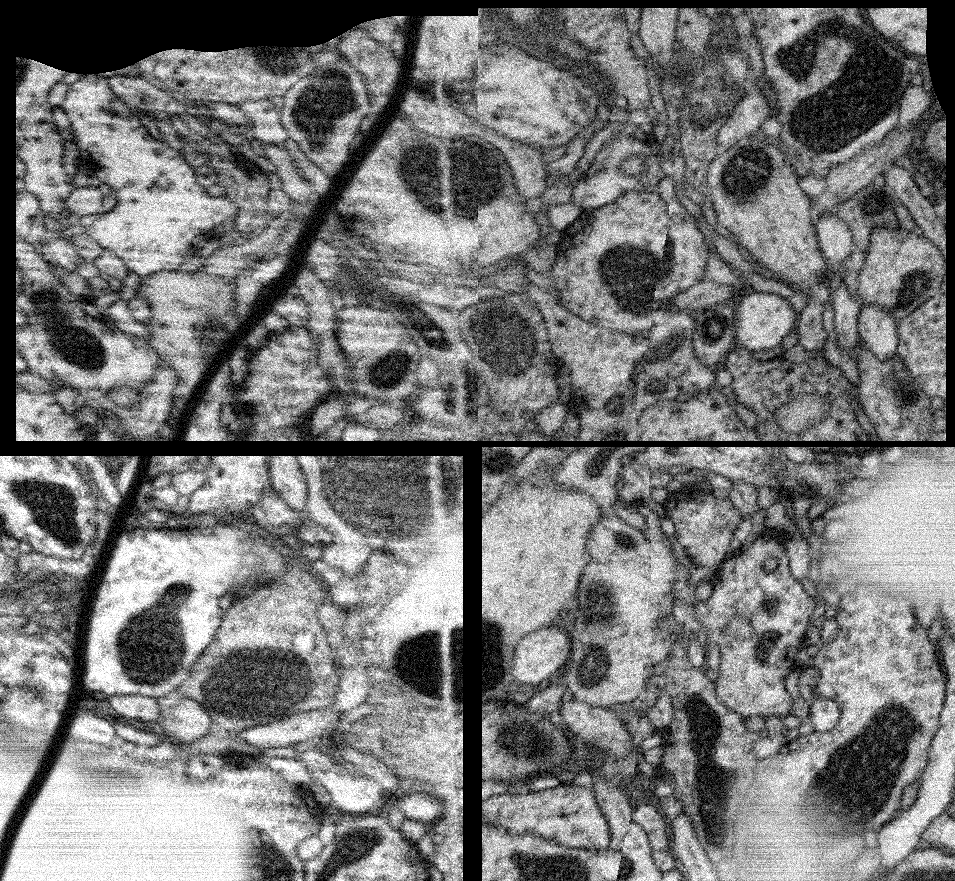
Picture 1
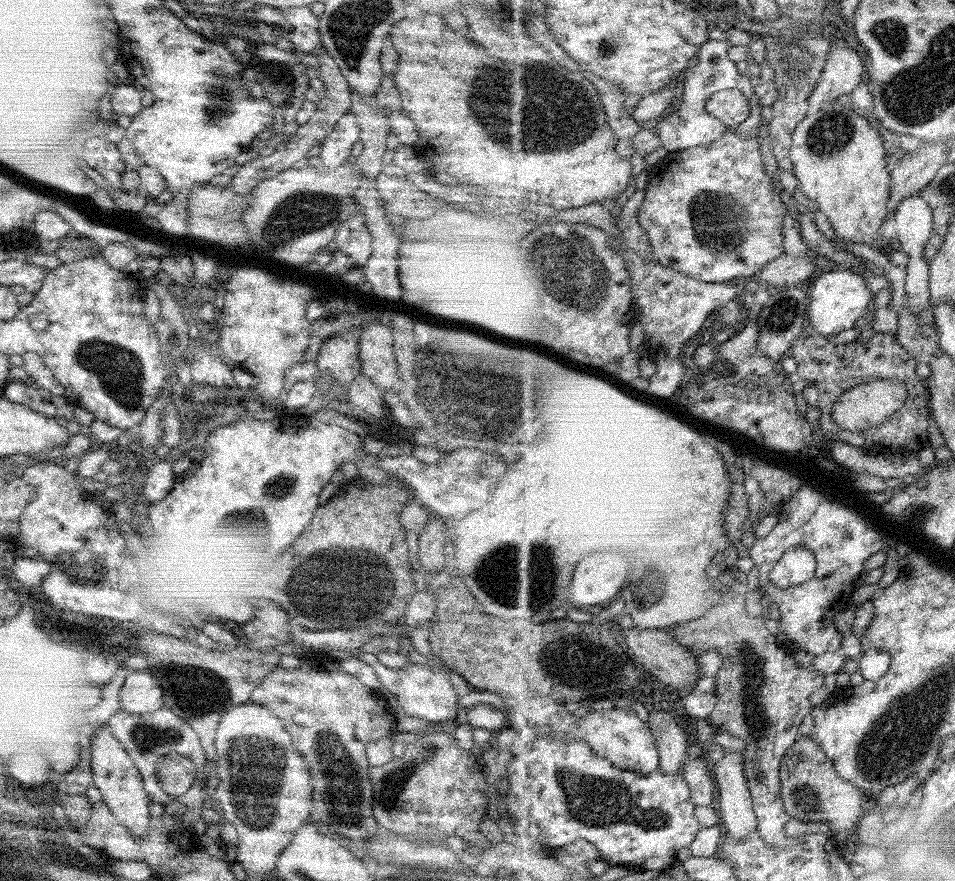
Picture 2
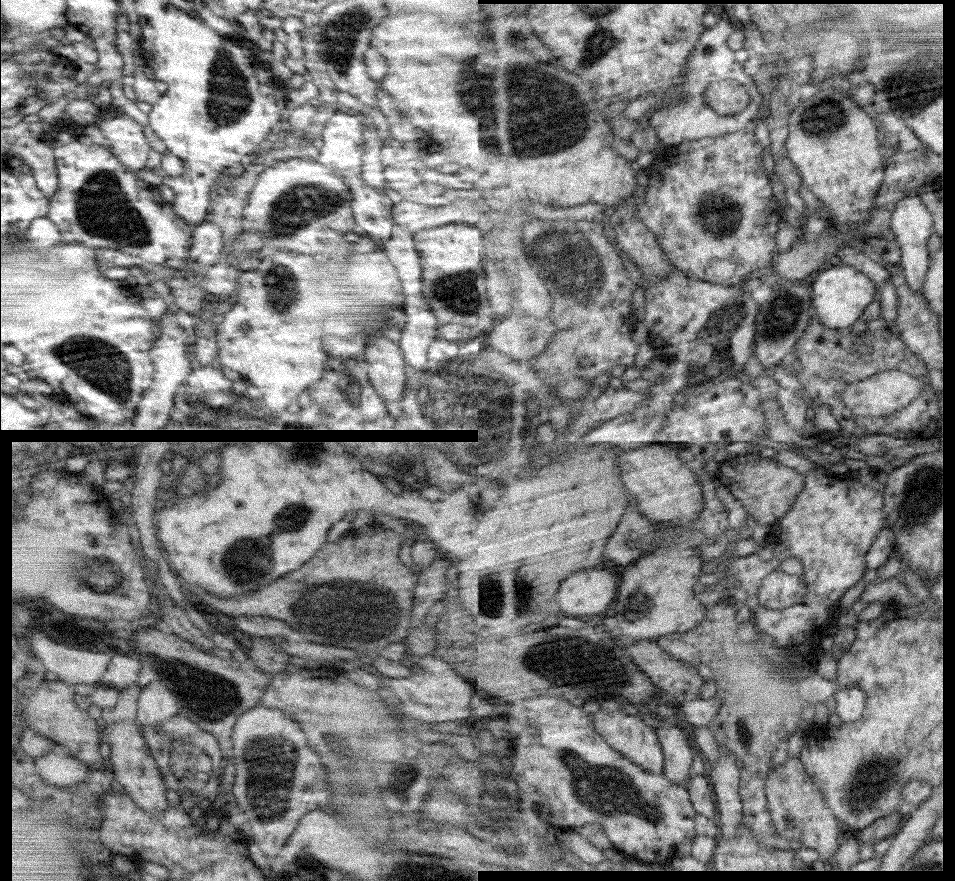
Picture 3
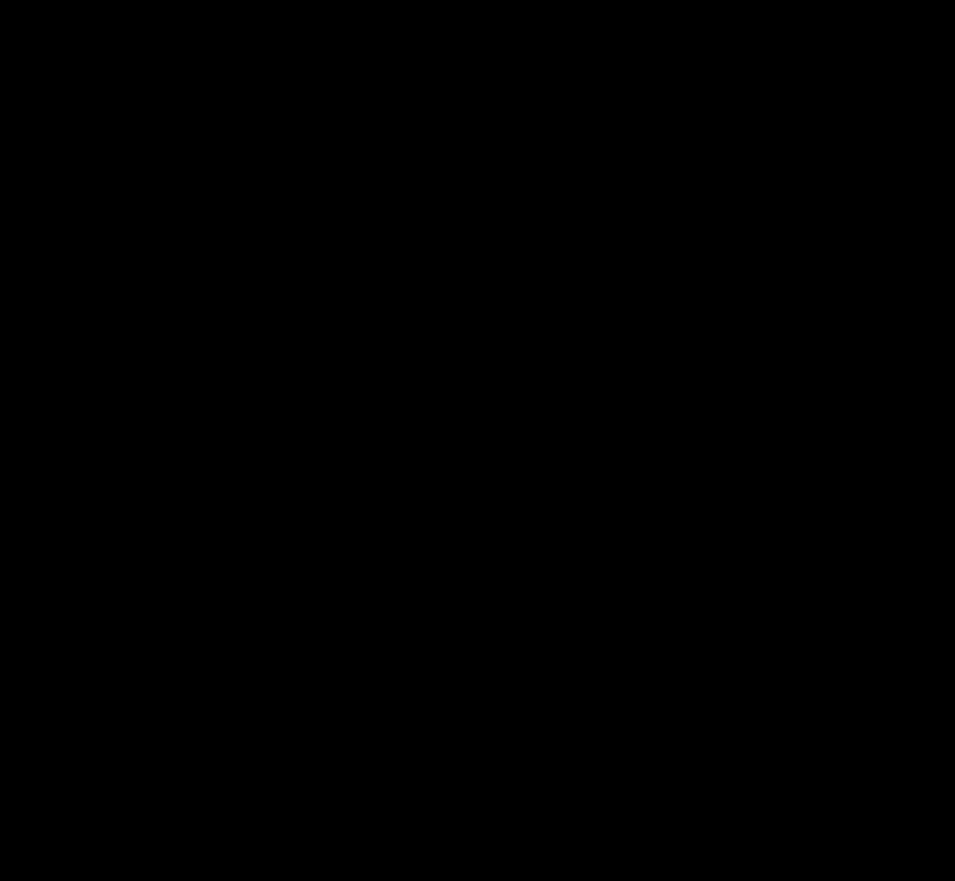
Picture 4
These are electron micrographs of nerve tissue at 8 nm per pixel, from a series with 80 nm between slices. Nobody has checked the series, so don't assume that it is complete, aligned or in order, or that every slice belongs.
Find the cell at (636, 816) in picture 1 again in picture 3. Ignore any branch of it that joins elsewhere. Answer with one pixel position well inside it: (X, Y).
(704, 799)

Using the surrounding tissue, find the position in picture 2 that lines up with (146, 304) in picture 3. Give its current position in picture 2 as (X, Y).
(154, 298)

